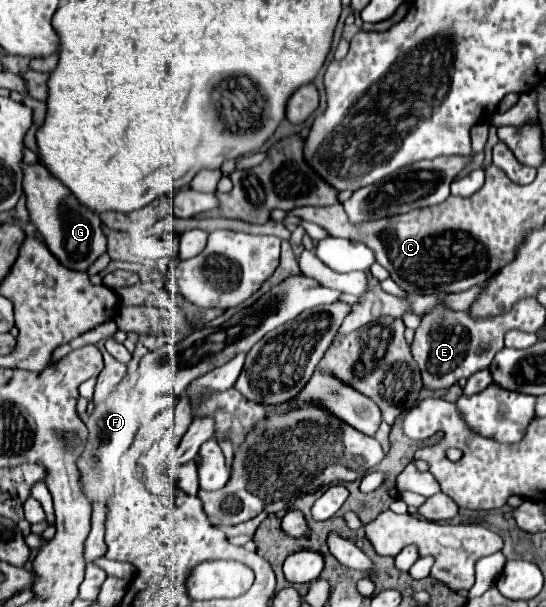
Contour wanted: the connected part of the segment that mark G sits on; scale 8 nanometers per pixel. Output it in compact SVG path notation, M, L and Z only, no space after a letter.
M21 162L21 168L23 168L23 190L27 194L27 208L31 214L31 222L37 226L49 252L63 266L75 272L87 272L87 266L91 266L107 250L107 238L101 232L99 216L81 206L69 194L69 190L59 180L55 180L47 172L47 168L41 166L39 162L35 164Z

